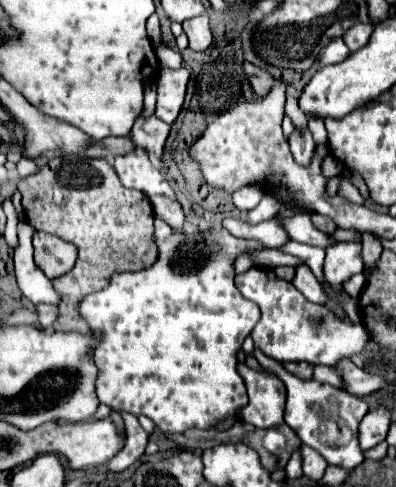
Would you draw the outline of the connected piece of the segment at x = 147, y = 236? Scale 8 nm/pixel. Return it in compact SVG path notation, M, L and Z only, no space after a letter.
M90 157L52 159L36 175L22 179L18 183L18 189L22 193L22 207L24 207L28 223L36 231L52 233L64 241L74 243L78 249L76 265L66 275L60 275L60 279L52 279L54 289L62 297L62 303L58 303L58 319L54 321L54 329L56 331L88 331L82 315L78 313L78 303L86 295L104 289L112 273L140 271L150 267L156 261L158 251L152 241L152 231L154 231L152 205L144 193L136 189L126 189L120 183L114 167L106 159L90 159Z

